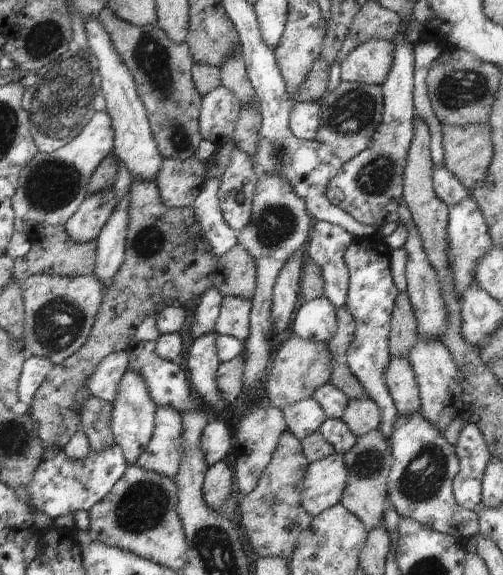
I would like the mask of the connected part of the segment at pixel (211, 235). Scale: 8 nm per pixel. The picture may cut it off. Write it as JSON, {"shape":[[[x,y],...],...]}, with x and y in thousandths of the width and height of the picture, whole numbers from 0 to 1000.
{"shape":[[[429,310],[410,311],[400,334],[378,360],[386,365],[412,424],[417,424],[423,442],[431,449],[441,447],[445,440],[473,424],[473,405],[445,384],[435,362],[431,341],[435,318],[437,313]]]}

